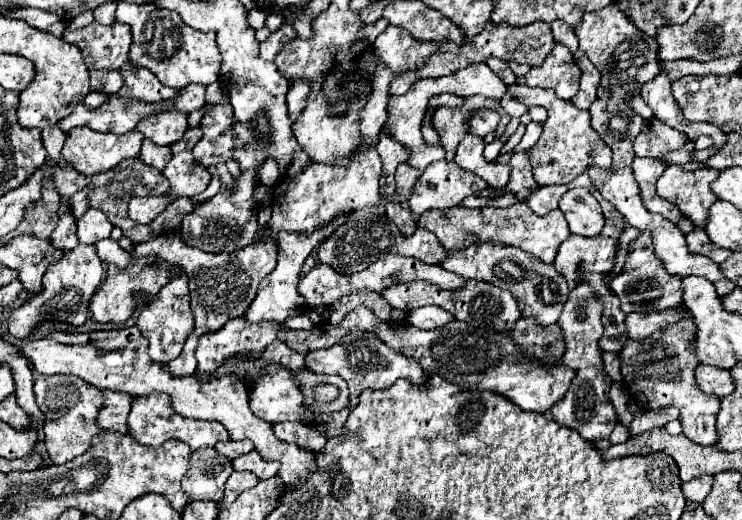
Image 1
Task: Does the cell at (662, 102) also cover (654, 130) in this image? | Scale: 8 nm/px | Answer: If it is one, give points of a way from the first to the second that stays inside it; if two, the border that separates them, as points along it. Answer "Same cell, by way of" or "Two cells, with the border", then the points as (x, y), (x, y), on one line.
Two cells, with the border (653, 116), (663, 122), (663, 124), (682, 132), (688, 140)

